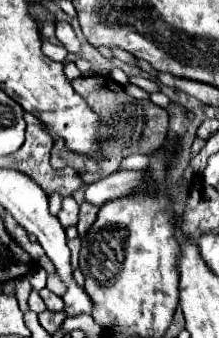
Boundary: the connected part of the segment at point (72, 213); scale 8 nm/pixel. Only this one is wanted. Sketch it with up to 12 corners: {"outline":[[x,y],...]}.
{"outline":[[62,199],[58,221],[64,229],[76,225],[78,203]]}

